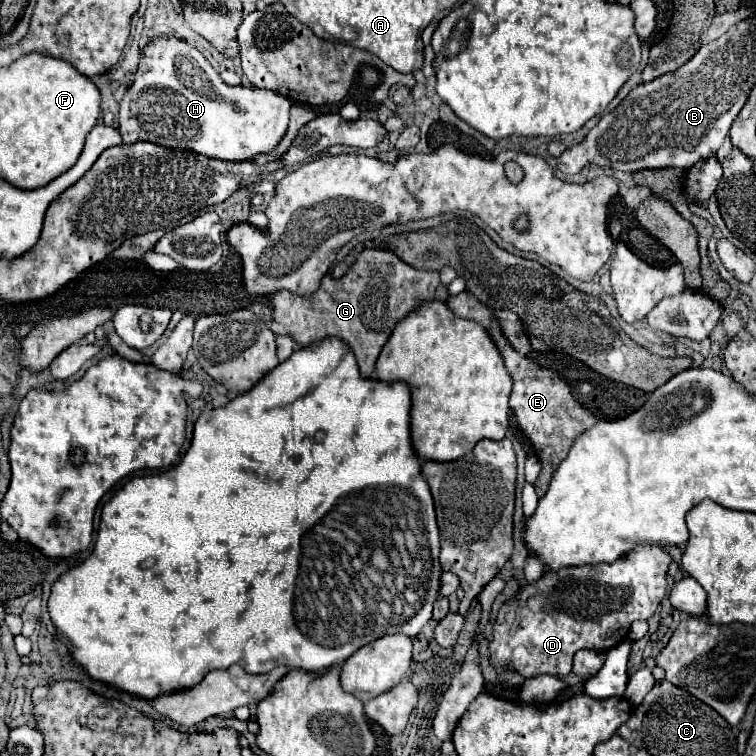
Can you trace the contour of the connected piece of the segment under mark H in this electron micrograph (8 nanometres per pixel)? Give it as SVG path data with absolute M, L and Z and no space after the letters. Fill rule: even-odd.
M153 37L141 49L135 81L119 105L123 143L151 141L225 161L245 161L257 153L269 153L285 135L291 107L289 99L279 93L227 85L201 51L177 37Z

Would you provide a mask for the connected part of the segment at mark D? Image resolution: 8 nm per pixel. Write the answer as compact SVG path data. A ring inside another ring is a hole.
M639 545L633 549L633 553L629 553L629 557L621 557L619 561L613 561L613 563L605 563L605 565L593 565L593 567L565 567L565 569L559 569L559 571L551 571L551 573L543 573L543 577L533 583L533 585L527 585L523 591L519 591L519 595L503 605L499 609L499 615L497 615L497 621L493 625L493 641L491 641L491 663L493 665L505 665L509 669L515 669L519 671L525 679L531 679L535 675L541 675L541 673L549 673L549 675L557 675L557 677L565 677L571 667L573 667L573 655L575 651L579 649L595 649L595 651L609 651L613 649L615 645L619 645L621 641L627 639L627 633L629 633L629 627L633 621L647 621L649 617L655 615L661 599L667 595L667 567L671 563L671 555L667 551L663 551L661 547L657 545Z

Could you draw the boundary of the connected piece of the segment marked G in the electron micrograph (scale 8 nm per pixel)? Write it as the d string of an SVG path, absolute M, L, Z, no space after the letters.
M363 249L341 279L323 279L313 295L297 297L287 291L275 293L271 297L271 331L291 335L301 347L325 337L339 337L353 349L361 373L371 377L395 323L421 301L433 299L437 285L437 271L417 271L389 249Z

